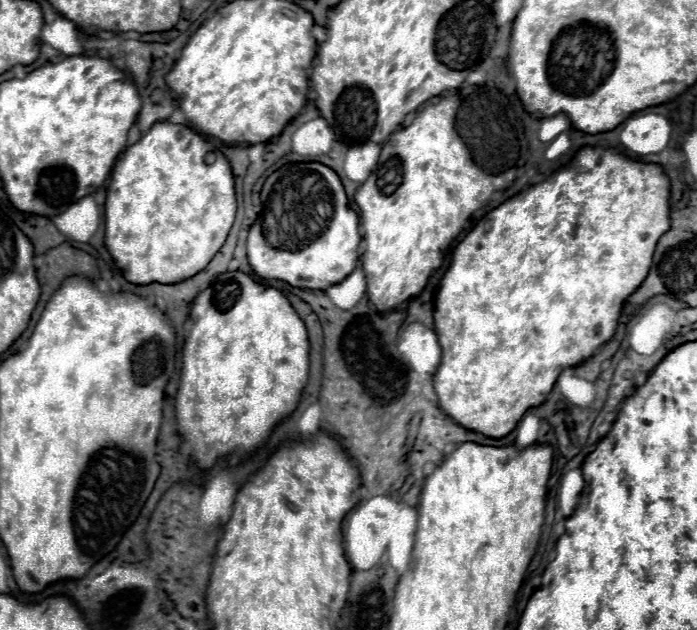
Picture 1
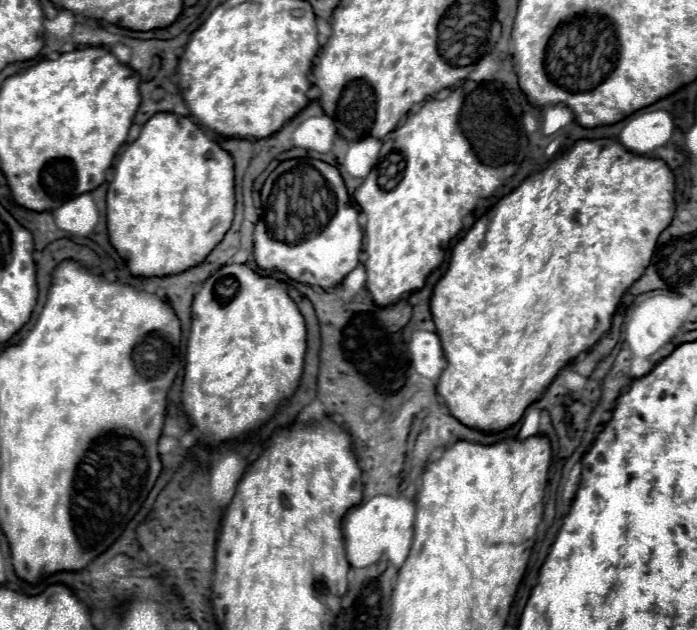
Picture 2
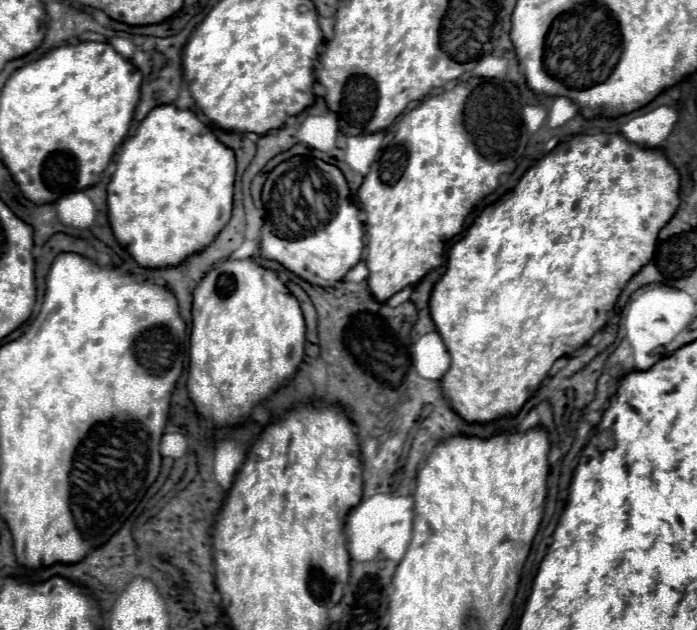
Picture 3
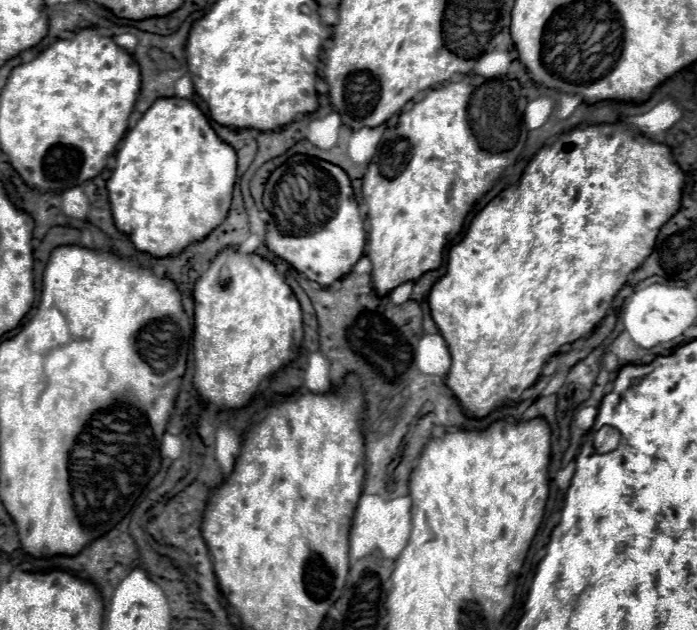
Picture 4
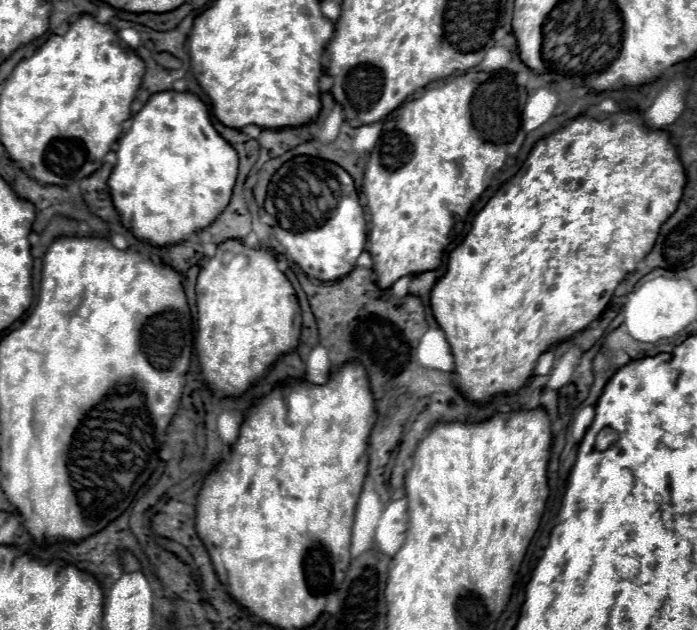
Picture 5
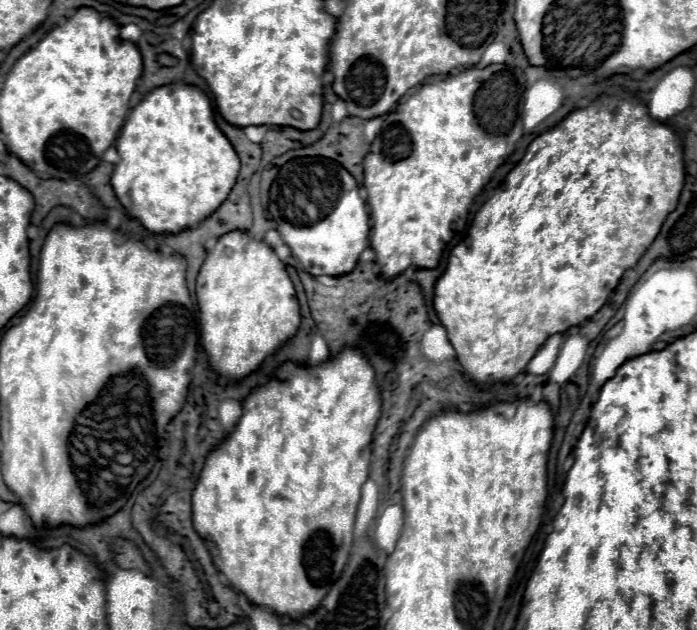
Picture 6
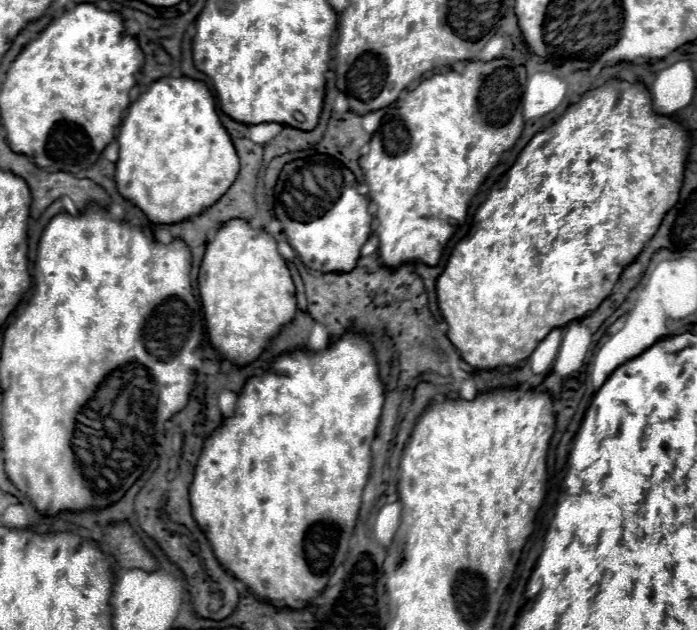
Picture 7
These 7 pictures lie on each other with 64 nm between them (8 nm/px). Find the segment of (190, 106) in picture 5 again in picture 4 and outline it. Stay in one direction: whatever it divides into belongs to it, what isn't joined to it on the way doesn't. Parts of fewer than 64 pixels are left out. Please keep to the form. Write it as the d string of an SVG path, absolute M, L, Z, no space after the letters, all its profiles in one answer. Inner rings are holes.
M160 98L156 100L138 120L138 124L128 130L128 134L122 138L122 142L118 144L116 150L116 166L112 176L108 178L108 200L110 200L110 210L112 210L112 220L116 224L116 228L128 236L128 240L134 244L134 248L138 252L150 254L154 258L168 258L168 256L178 256L180 252L184 252L190 244L200 242L208 236L208 232L212 232L212 228L216 228L216 224L220 224L220 220L224 220L224 216L228 216L228 208L232 206L232 188L236 182L236 152L232 152L232 148L228 148L228 144L224 144L216 132L210 128L208 118L202 114L202 110L198 106L194 106L188 100L180 100L180 98Z

